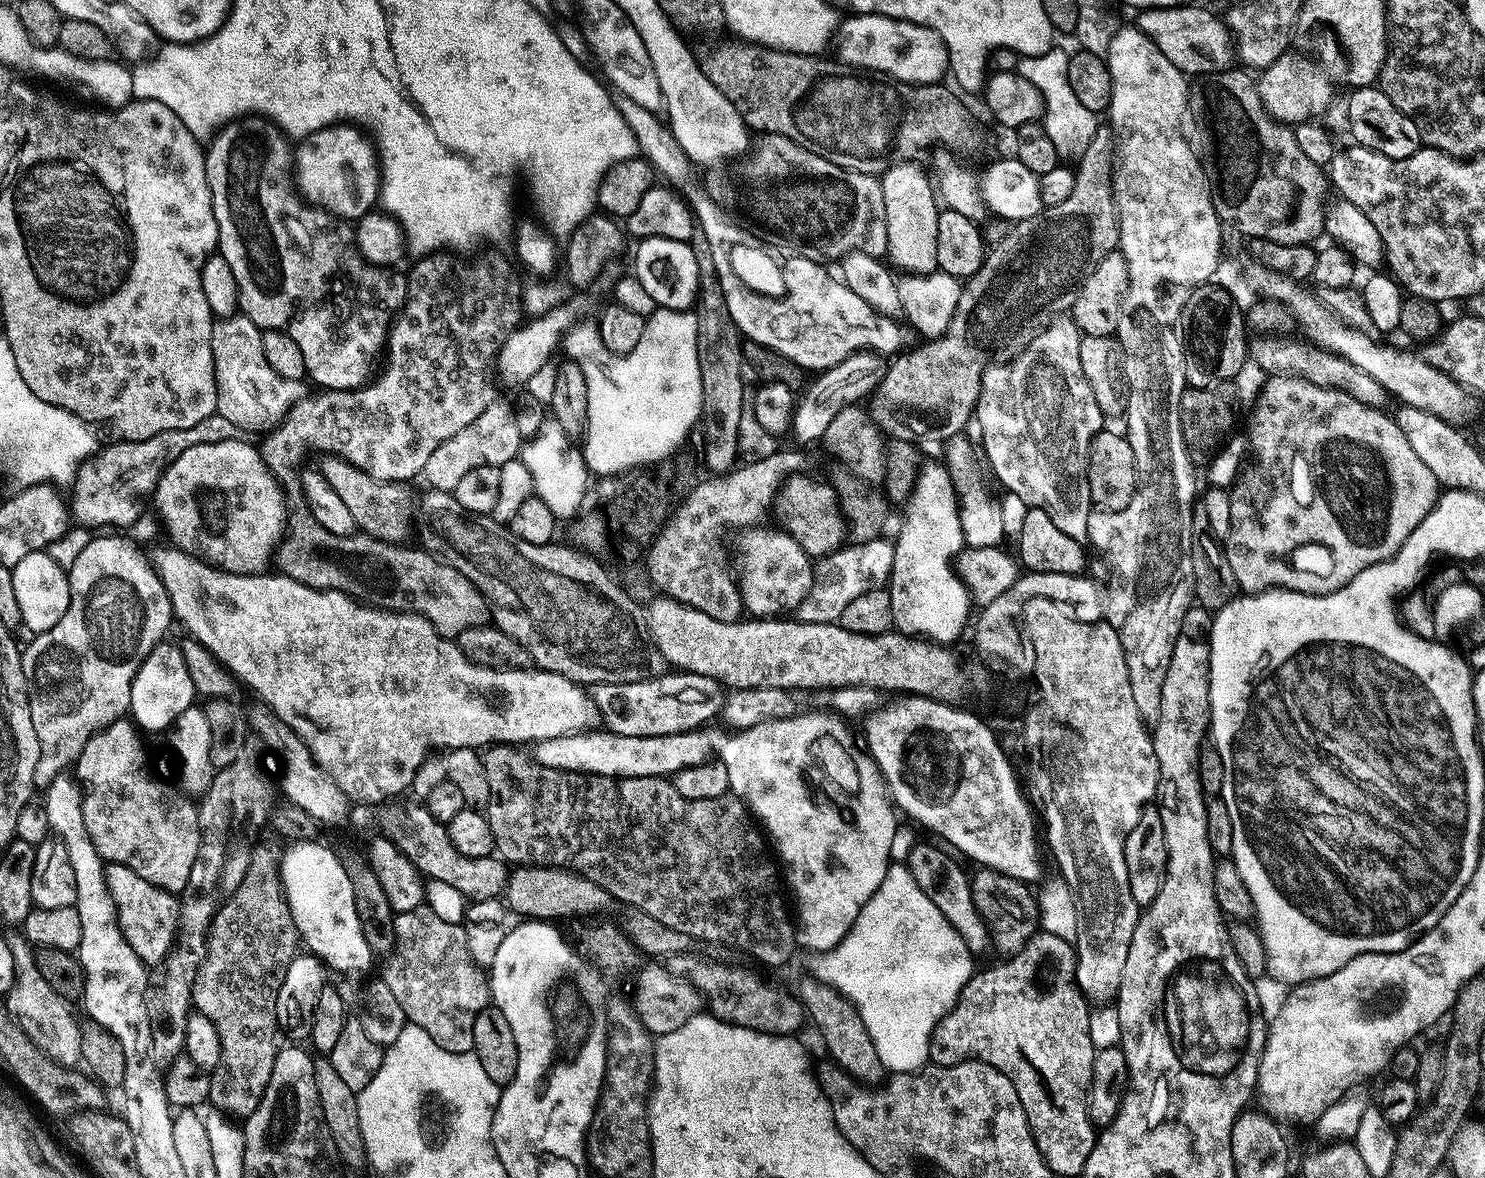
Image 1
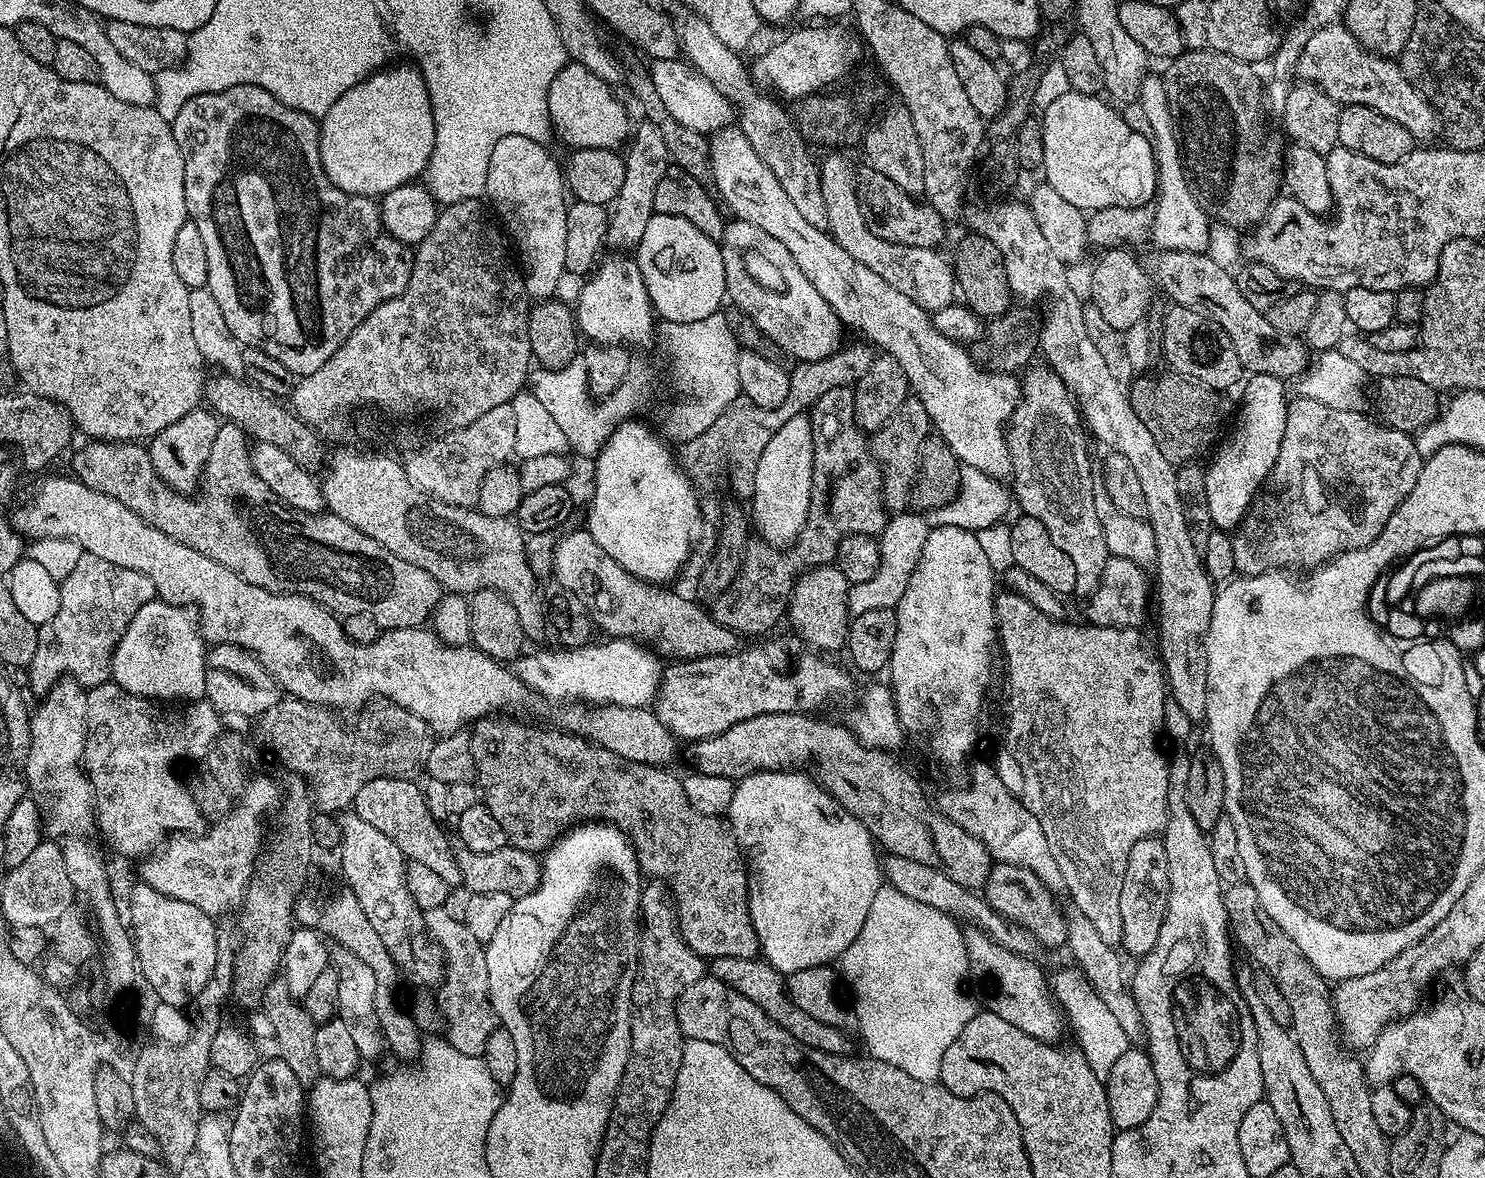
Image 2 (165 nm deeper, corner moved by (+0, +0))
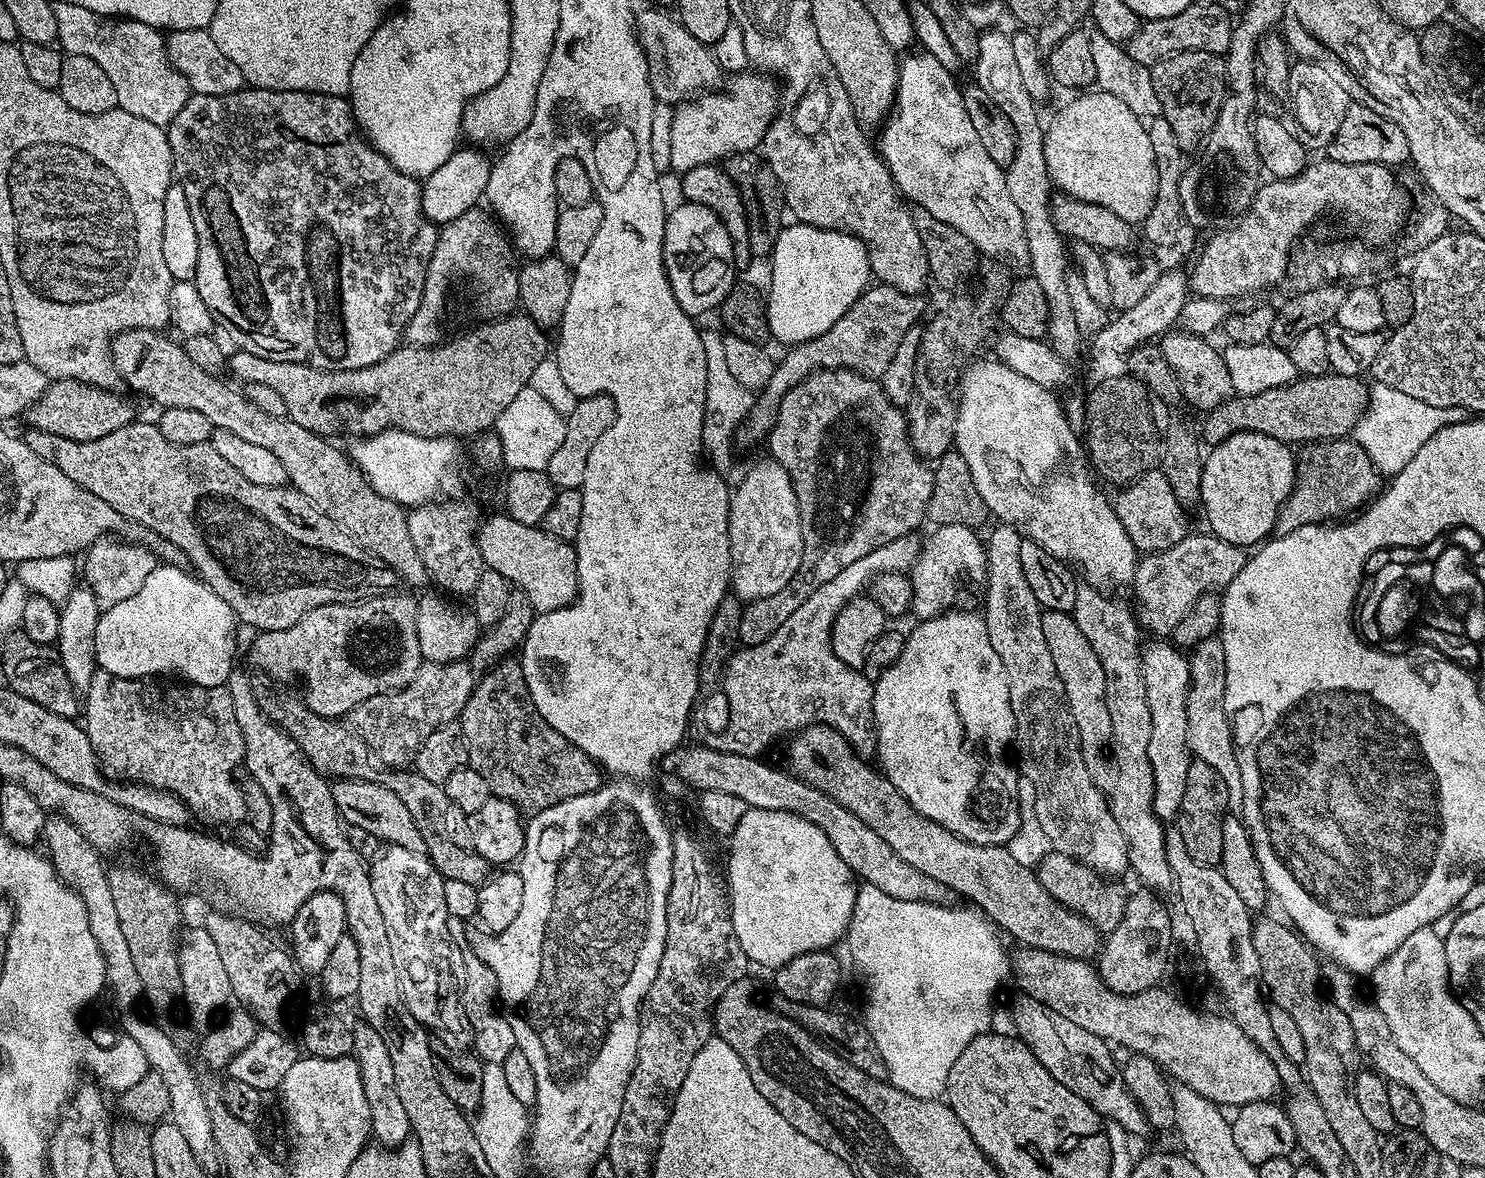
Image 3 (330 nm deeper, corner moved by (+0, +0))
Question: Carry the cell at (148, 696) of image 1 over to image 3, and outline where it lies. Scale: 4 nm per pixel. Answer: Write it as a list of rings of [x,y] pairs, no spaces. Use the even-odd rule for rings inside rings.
[[[158,566],[150,574],[150,578],[146,578],[146,582],[142,582],[142,586],[138,590],[138,594],[134,594],[130,598],[126,598],[117,604],[107,605],[100,613],[100,621],[98,622],[98,630],[94,634],[94,650],[96,651],[96,663],[101,669],[115,676],[122,678],[130,678],[138,680],[141,678],[164,678],[167,672],[173,672],[173,677],[179,678],[181,681],[197,684],[198,686],[214,686],[219,688],[227,685],[228,676],[234,671],[232,659],[236,656],[236,628],[238,629],[238,621],[232,607],[228,605],[222,598],[218,598],[218,594],[214,594],[214,590],[210,590],[203,580],[195,575],[183,572],[180,566]]]

